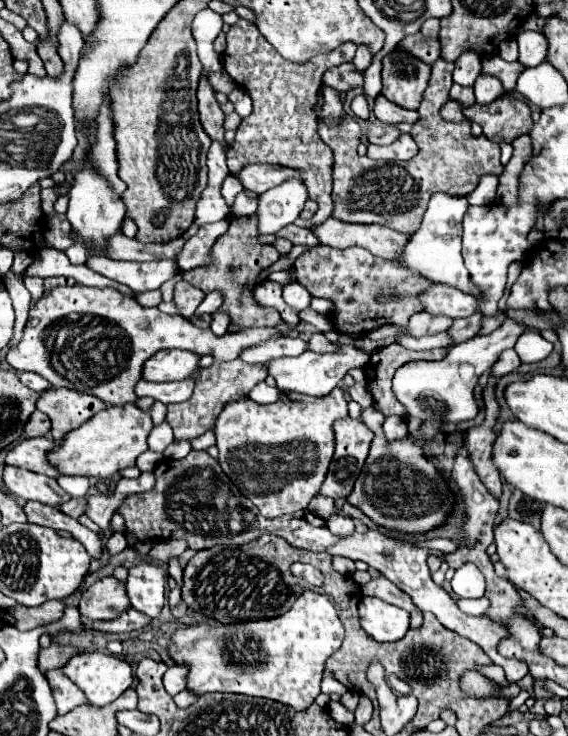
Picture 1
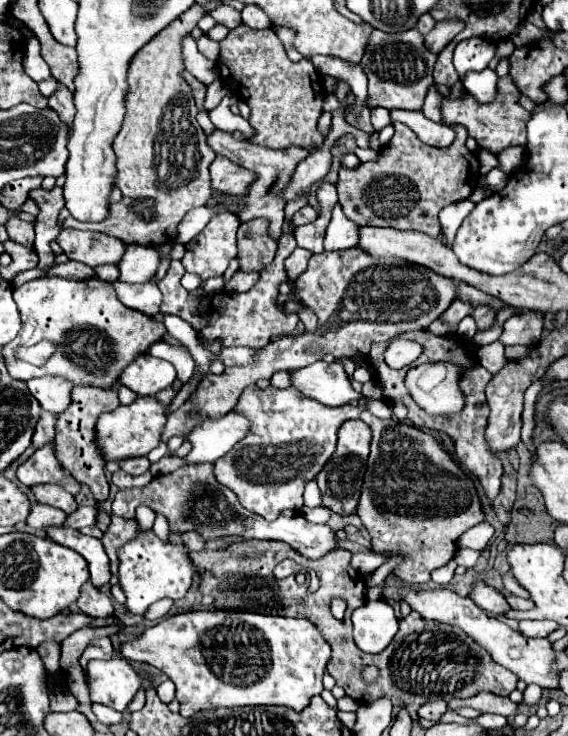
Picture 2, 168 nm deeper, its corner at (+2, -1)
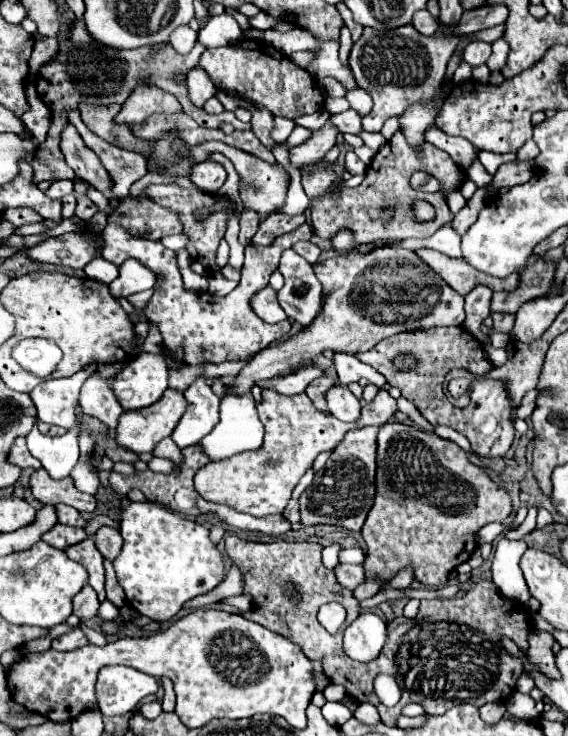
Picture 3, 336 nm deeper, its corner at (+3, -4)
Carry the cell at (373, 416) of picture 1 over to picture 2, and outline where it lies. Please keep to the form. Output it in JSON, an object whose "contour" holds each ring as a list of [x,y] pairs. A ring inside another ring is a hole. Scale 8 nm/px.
{"contour":[[[369,411],[361,413],[361,419],[371,427],[371,455],[367,461],[367,473],[363,481],[363,493],[359,499],[357,515],[363,521],[363,527],[371,535],[371,551],[381,555],[401,555],[403,561],[391,571],[391,575],[399,577],[409,585],[423,585],[431,579],[431,571],[447,565],[455,551],[457,539],[473,525],[485,519],[485,511],[481,507],[475,483],[471,477],[451,459],[451,455],[443,449],[443,445],[429,433],[399,423],[395,419],[379,419]]]}

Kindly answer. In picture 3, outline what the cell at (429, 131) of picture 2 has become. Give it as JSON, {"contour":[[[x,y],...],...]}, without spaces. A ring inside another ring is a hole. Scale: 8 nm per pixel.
{"contour":[[[430,126],[426,132],[424,132],[424,138],[434,144],[436,148],[448,152],[452,156],[452,160],[456,164],[460,164],[464,170],[470,166],[470,162],[476,158],[478,150],[464,138],[454,138],[454,136],[448,136],[444,134],[440,128],[436,126]]]}

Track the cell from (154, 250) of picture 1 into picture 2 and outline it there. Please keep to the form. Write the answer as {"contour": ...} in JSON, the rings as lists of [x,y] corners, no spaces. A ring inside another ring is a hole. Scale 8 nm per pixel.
{"contour":[[[63,229],[63,233],[57,237],[57,243],[69,259],[81,261],[89,267],[103,263],[115,265],[125,253],[125,243],[121,243],[121,239],[93,231]]]}

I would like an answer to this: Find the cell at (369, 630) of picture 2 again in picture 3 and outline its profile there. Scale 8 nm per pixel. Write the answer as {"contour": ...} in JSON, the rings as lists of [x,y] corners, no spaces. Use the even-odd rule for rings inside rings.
{"contour":[[[360,614],[344,632],[344,650],[358,662],[374,660],[388,638],[388,624],[372,614]]]}

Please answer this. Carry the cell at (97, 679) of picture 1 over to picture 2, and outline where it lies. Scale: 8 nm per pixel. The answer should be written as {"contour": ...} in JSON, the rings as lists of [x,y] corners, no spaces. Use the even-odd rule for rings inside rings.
{"contour":[[[119,657],[109,661],[89,661],[87,671],[91,681],[91,701],[107,705],[115,711],[123,711],[143,683],[143,677],[137,673],[137,669]]]}

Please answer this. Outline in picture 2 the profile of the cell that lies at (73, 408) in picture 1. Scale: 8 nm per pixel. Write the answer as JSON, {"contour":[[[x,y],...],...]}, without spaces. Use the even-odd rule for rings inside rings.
{"contour":[[[75,385],[73,389],[73,403],[71,407],[57,417],[57,435],[55,435],[55,451],[59,463],[83,485],[87,485],[99,505],[97,509],[97,523],[95,527],[99,531],[107,531],[109,527],[109,515],[103,511],[101,503],[109,495],[109,483],[105,479],[105,459],[101,459],[101,451],[97,451],[97,433],[95,433],[95,423],[101,413],[113,411],[119,405],[117,399],[117,389],[119,385],[113,385],[109,389],[95,387],[95,385]]]}

